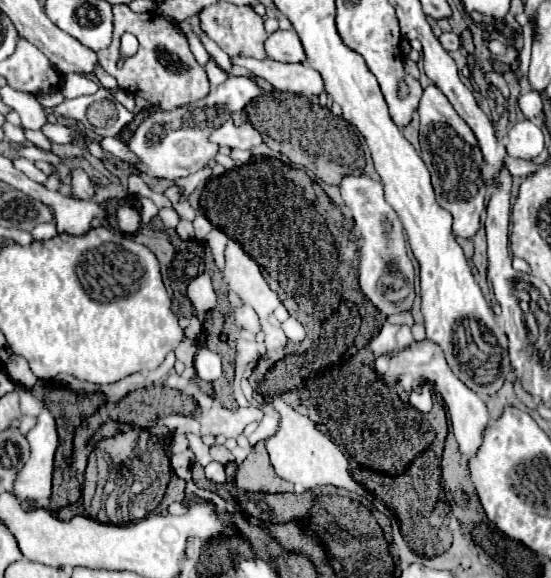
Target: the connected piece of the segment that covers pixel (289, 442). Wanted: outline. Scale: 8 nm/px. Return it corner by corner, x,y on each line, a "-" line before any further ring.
278,396
272,398
272,406
280,412
280,428
276,430
274,436
270,436
266,440
266,450
270,454
270,462
272,462
274,470
276,470
276,474
280,478
292,482
296,494
302,494
302,492
312,490
316,486
332,484
336,488
358,492
360,496
364,496
364,498
374,502
374,496
368,494
358,482
354,482
354,478
352,478
352,474
348,470
346,456
332,441
325,425
316,424
306,414
296,412
288,404
284,404

